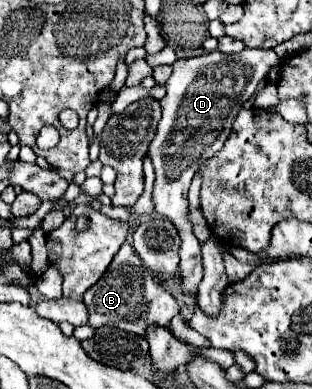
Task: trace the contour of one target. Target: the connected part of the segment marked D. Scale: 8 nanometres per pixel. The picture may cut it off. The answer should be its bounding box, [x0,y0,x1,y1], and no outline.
[149,49,279,297]

